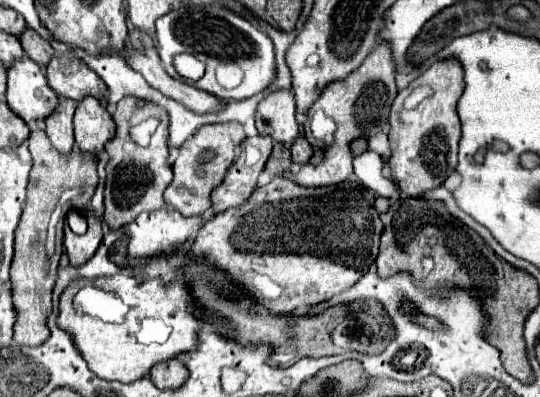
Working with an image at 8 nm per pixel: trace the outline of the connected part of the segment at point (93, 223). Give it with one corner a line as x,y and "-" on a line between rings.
88,214
86,220
88,220
88,230
84,236
74,234
68,224
64,226
64,248
74,268
78,268
78,264
86,264
102,242
102,222
94,218
94,214

